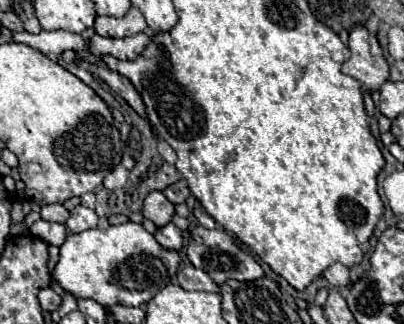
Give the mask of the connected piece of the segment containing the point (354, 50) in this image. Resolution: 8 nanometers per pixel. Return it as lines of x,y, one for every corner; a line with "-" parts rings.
356,23
348,37
350,59
344,61
342,71
358,79
366,89
376,91
384,81
388,81
388,63
384,59
382,47
374,33
370,33
362,23

